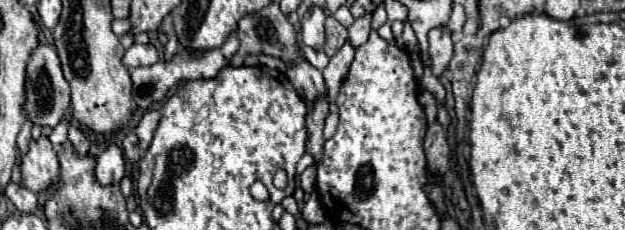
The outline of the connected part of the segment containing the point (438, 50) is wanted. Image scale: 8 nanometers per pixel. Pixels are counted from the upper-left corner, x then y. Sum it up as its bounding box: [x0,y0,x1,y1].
[429,26,453,76]

